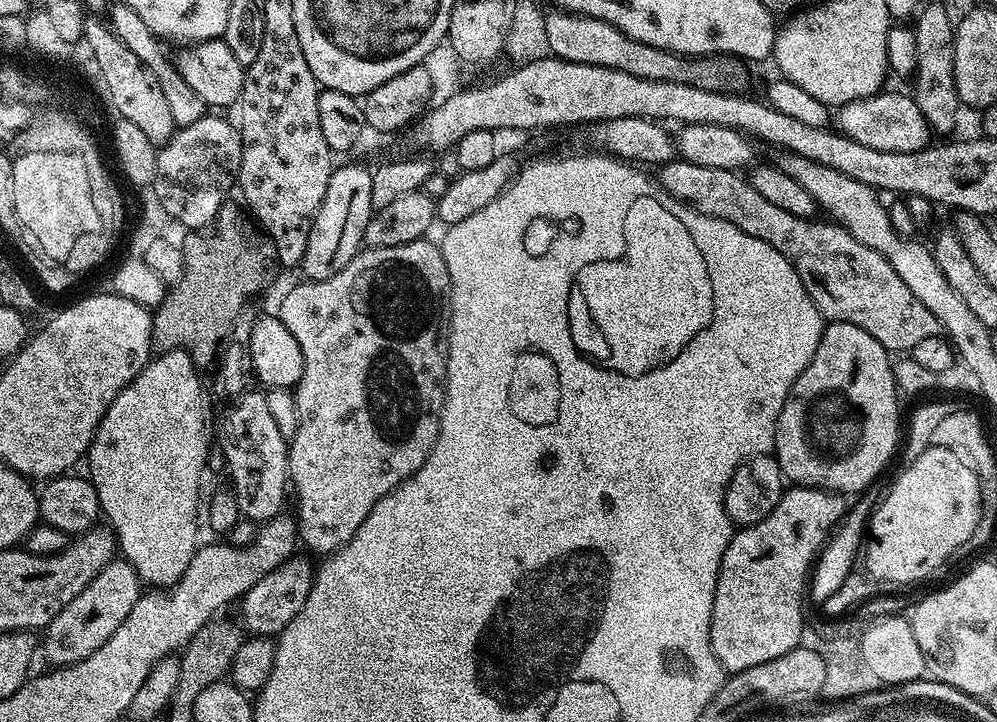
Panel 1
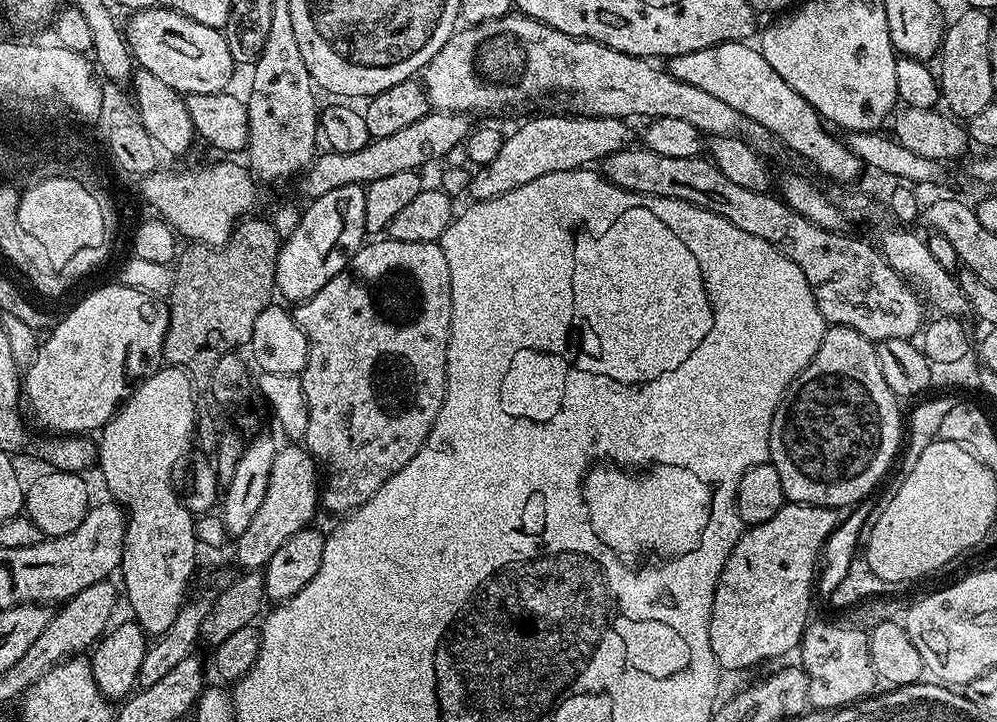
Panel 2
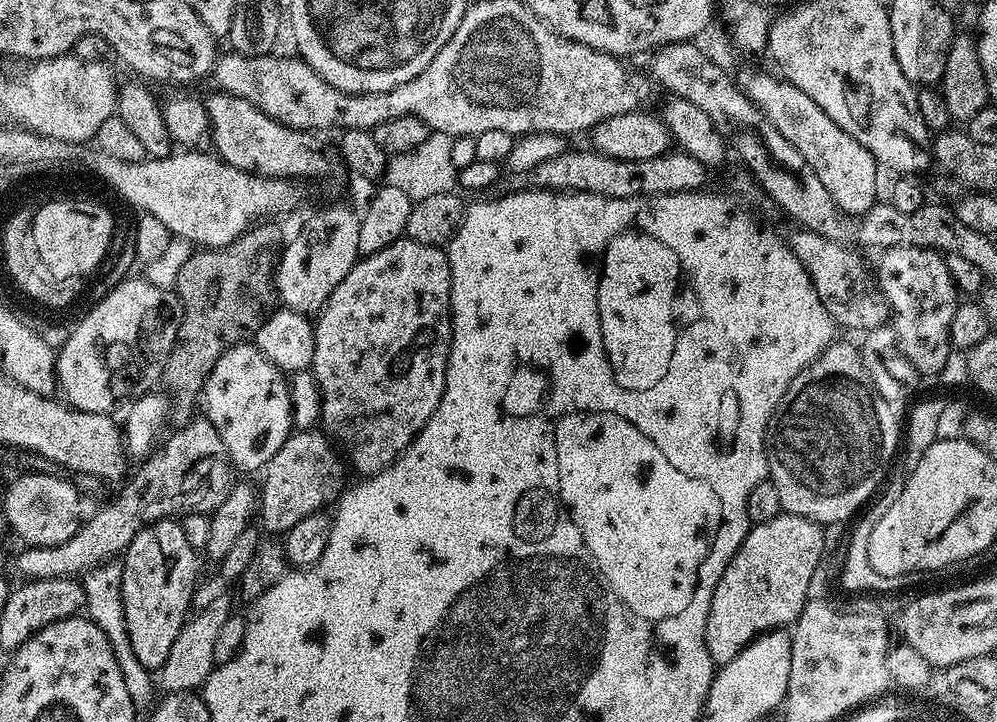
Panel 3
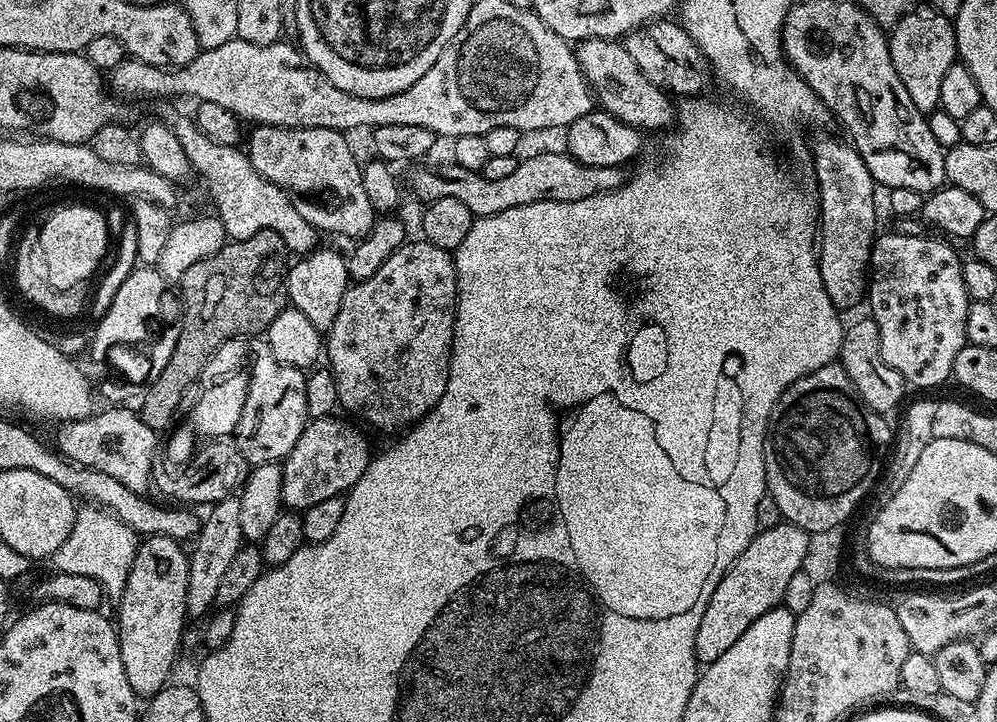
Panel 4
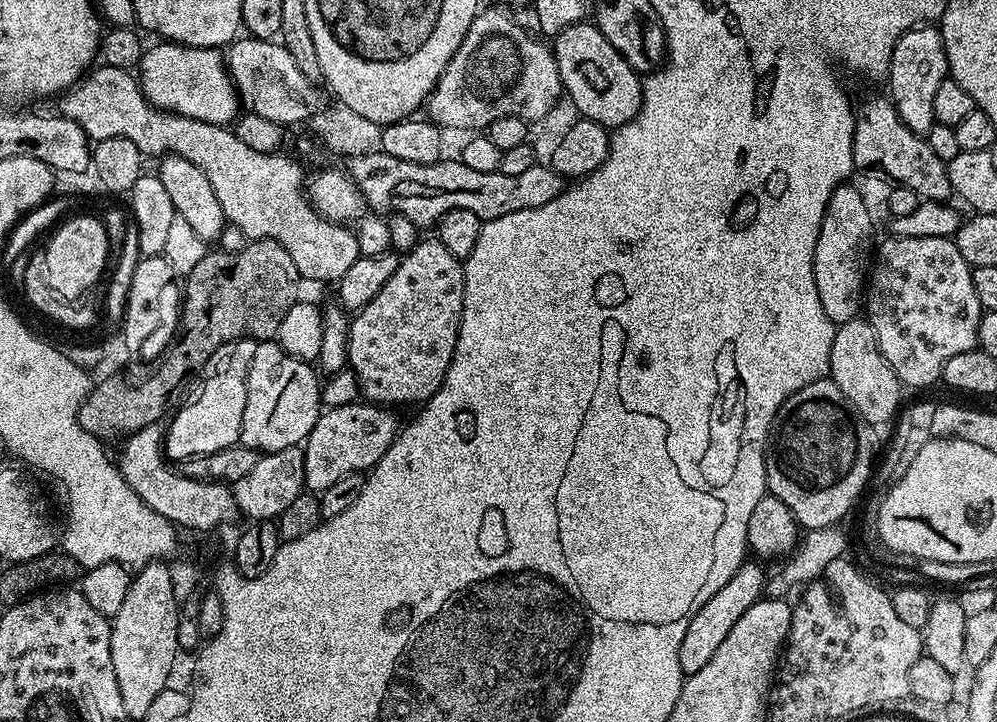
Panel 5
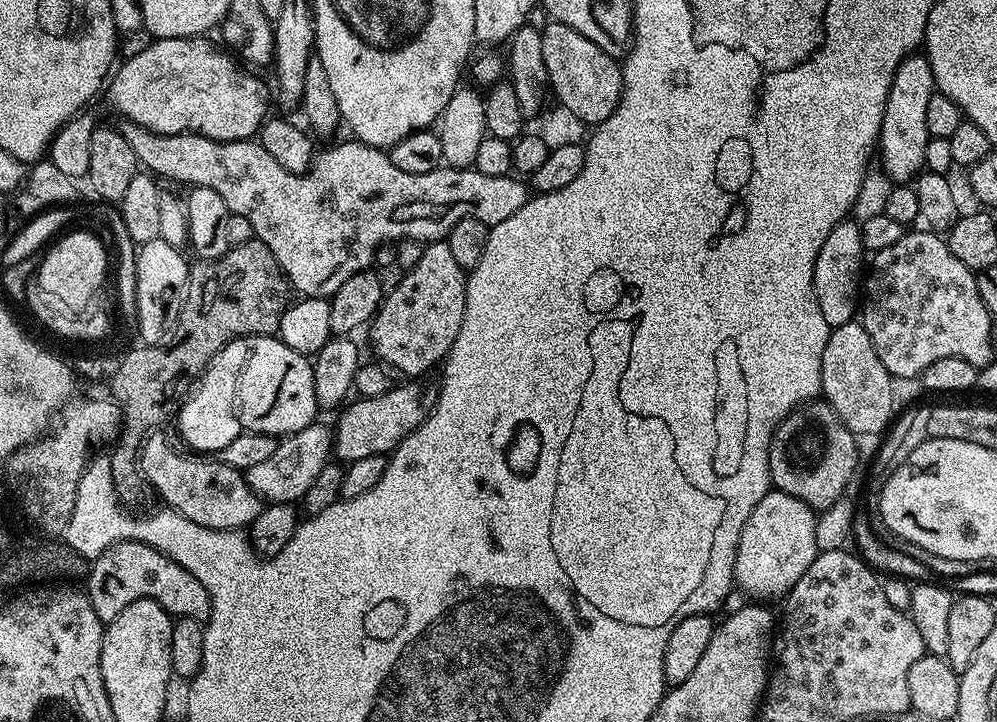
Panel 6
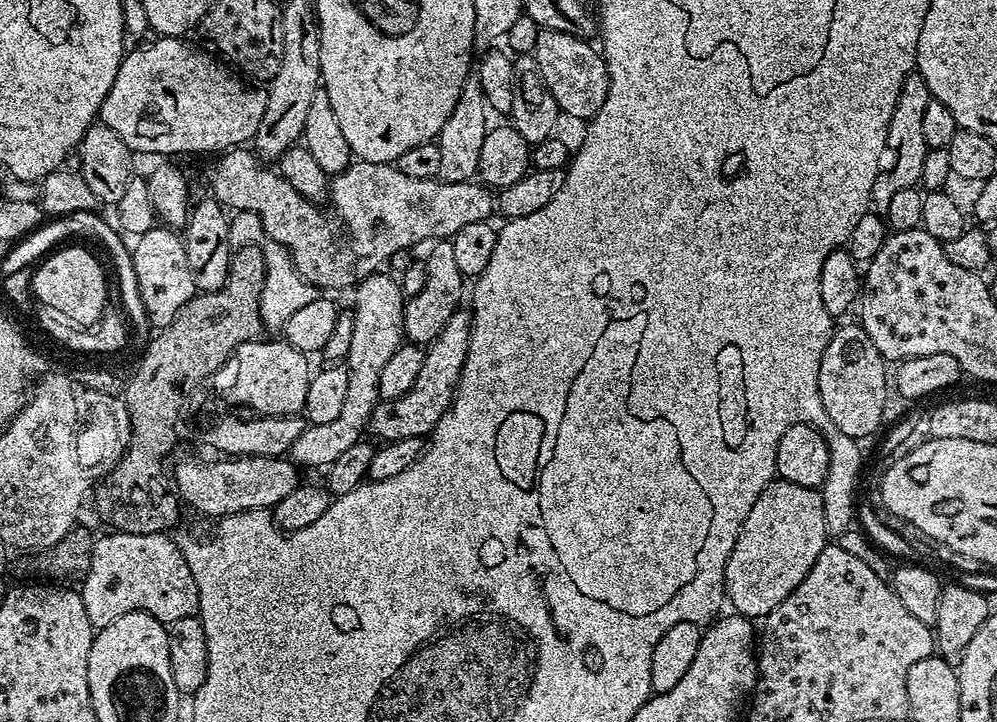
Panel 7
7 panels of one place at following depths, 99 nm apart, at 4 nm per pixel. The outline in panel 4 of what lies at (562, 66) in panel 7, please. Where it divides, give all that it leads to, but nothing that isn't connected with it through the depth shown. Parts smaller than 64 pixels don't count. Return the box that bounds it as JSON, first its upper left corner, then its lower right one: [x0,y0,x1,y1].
[574,38,676,133]

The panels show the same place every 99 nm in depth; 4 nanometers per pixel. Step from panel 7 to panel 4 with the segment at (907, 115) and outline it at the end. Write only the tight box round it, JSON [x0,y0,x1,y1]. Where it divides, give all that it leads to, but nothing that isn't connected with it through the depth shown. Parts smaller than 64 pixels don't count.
[887,11,956,114]

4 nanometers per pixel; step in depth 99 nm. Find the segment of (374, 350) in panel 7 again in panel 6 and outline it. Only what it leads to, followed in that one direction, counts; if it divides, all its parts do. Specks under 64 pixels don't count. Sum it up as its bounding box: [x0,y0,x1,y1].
[244,423,334,504]

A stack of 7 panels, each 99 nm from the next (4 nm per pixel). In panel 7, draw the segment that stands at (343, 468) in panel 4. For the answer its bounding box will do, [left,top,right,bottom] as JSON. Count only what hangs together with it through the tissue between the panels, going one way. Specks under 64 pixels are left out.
[367,310,472,441]

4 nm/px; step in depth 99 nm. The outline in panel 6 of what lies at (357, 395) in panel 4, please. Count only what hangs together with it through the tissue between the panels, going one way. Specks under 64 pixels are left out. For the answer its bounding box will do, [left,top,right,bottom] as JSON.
[368,242,466,378]

